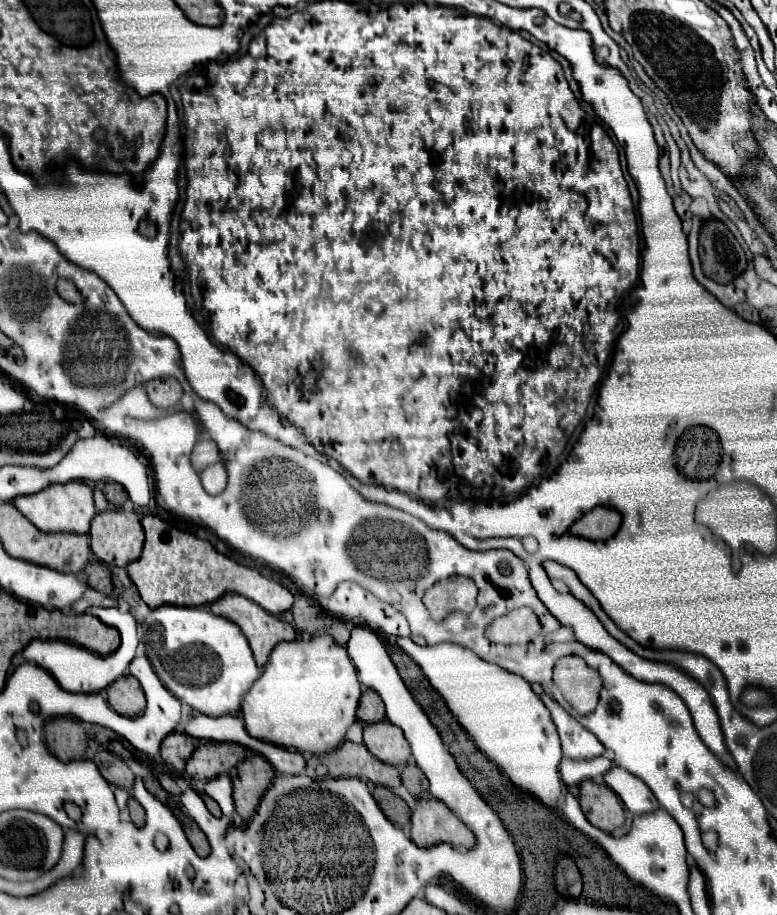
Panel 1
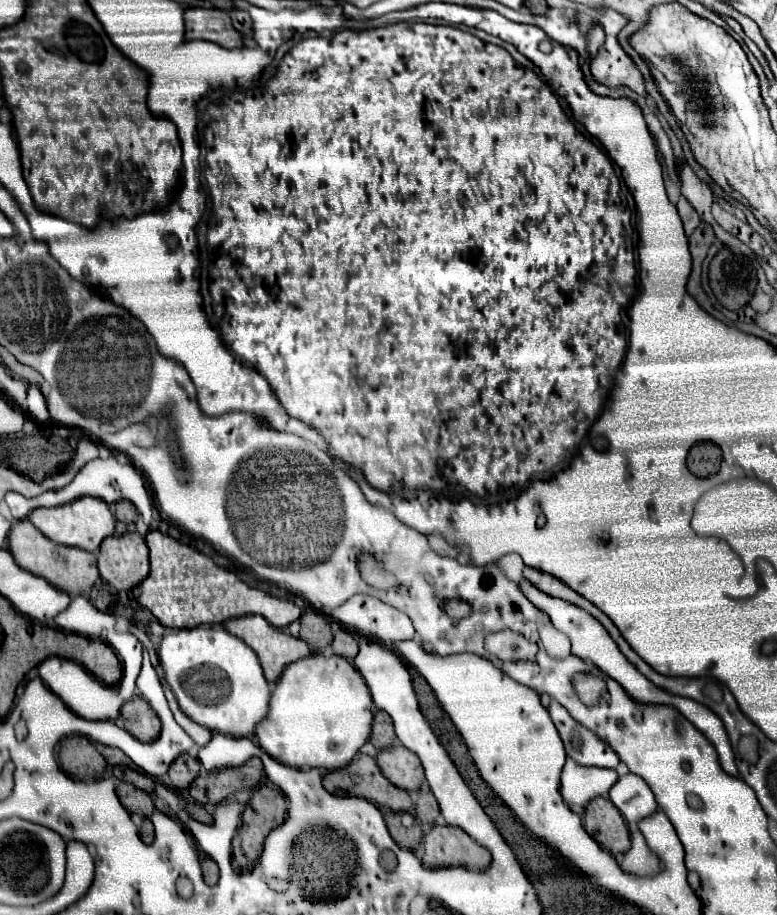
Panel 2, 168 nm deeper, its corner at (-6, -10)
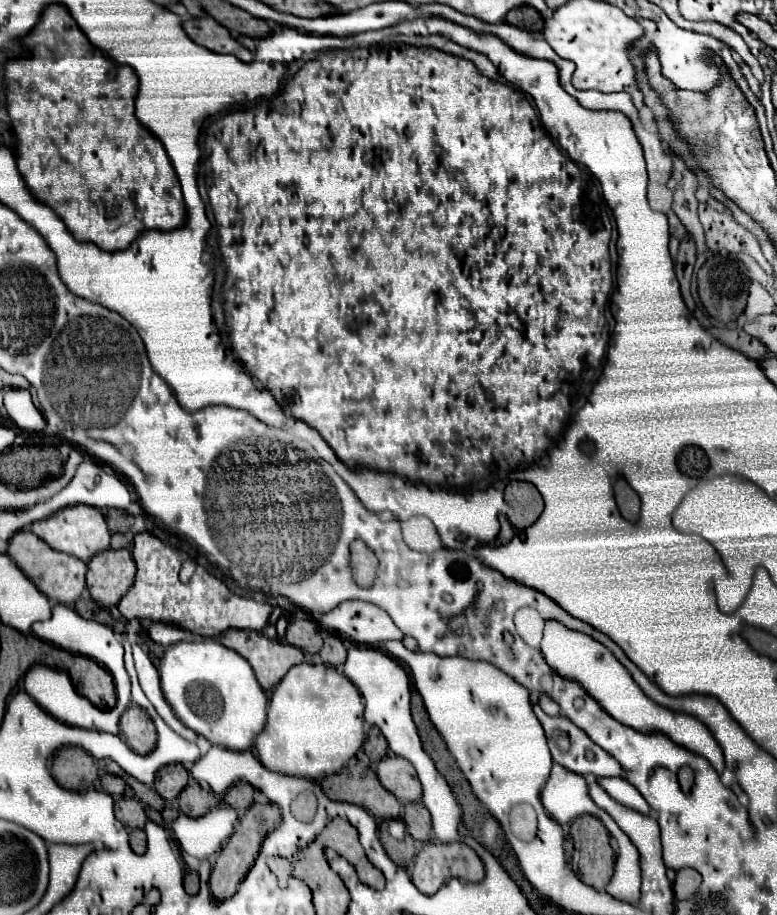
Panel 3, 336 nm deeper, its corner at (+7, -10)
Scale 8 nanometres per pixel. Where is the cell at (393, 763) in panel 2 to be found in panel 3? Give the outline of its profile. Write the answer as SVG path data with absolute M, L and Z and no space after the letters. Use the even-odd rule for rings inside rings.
M388 754L376 768L378 780L382 782L382 786L392 792L402 804L410 804L410 802L420 802L422 798L422 786L420 780L416 776L414 766L396 756L396 754Z

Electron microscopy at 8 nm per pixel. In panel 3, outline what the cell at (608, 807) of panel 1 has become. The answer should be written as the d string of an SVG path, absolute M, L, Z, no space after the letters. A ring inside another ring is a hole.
M580 816L570 826L570 838L574 842L572 870L584 884L604 890L614 872L614 852L606 828L594 816Z

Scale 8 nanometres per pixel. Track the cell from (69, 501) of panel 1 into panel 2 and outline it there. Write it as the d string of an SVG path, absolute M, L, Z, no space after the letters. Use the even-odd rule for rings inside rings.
M83 496L63 506L55 506L55 508L35 508L27 516L27 520L31 520L33 526L41 530L43 534L47 534L47 538L51 538L53 542L83 548L87 552L97 552L99 544L115 532L115 518L109 510L109 504L93 496Z

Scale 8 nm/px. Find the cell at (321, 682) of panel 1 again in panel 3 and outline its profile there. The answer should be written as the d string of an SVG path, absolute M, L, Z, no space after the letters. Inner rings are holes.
M304 662L302 666L294 666L294 670L290 670L290 674L286 674L286 678L282 678L282 682L272 690L268 722L256 738L256 750L260 762L272 772L320 780L324 776L338 774L338 770L342 770L342 766L346 766L348 760L362 748L364 738L366 728L362 718L362 696L358 694L358 688L344 674L338 674L334 666L314 666Z

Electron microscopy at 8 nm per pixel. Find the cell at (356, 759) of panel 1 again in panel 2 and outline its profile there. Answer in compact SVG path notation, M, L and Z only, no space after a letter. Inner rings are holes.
M359 754L349 766L343 770L327 772L325 788L333 794L349 792L351 796L361 796L373 800L375 804L387 806L393 812L409 812L413 808L413 800L407 790L391 784L379 770L375 758L367 754Z

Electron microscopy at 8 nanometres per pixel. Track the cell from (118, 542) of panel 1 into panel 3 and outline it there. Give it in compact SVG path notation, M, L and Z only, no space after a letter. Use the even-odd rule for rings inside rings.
M126 548L100 552L88 564L88 592L100 606L112 608L134 584L134 574L136 564Z

